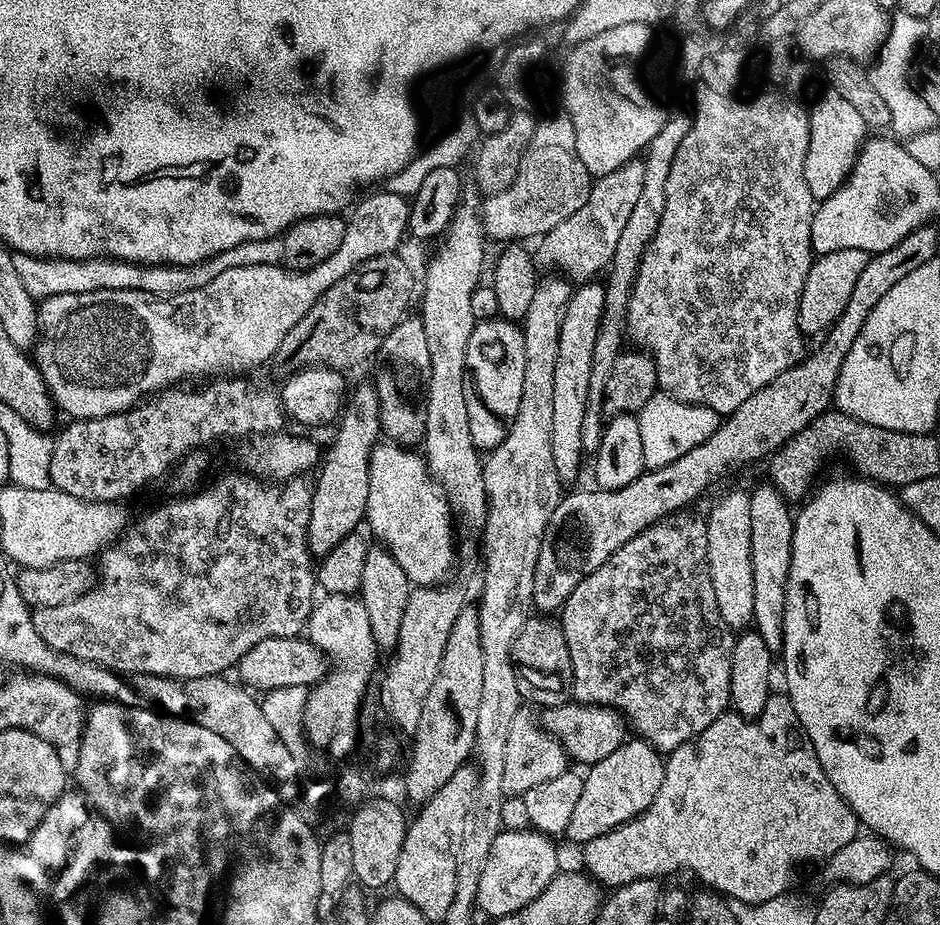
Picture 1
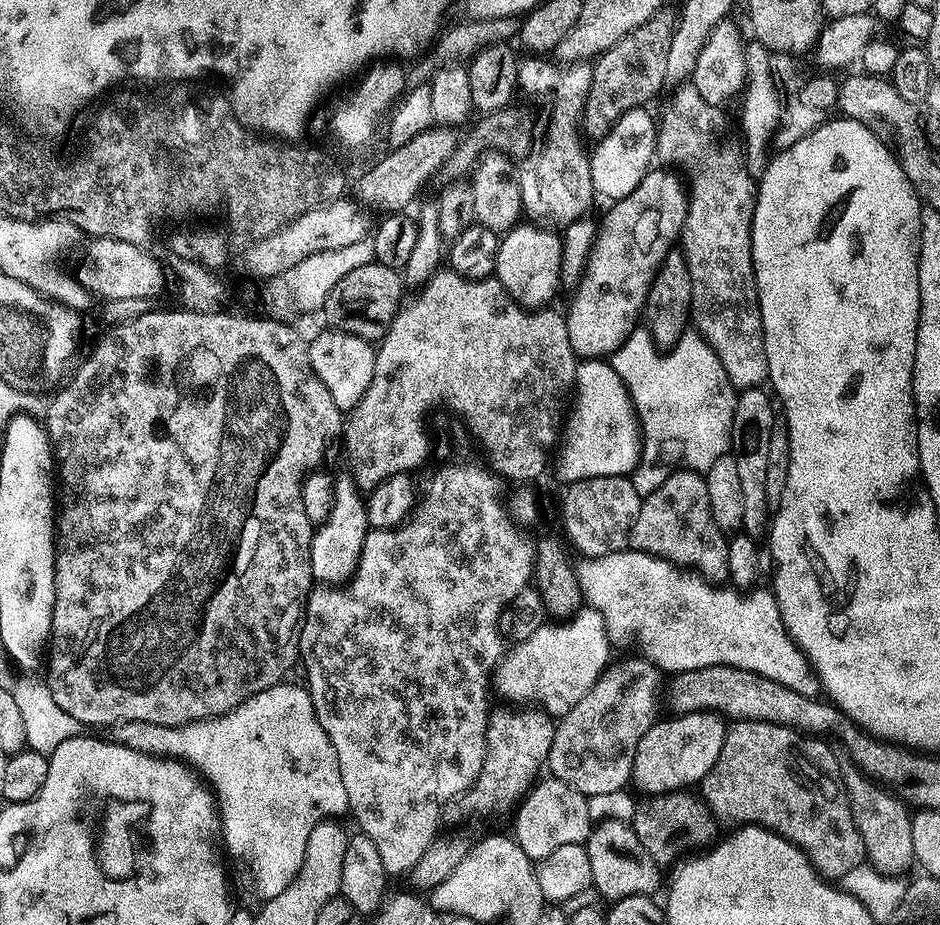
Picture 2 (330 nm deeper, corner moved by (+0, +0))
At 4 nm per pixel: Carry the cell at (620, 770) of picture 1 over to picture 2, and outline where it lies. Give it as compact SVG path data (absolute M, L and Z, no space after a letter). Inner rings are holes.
M685 712L669 717L669 720L660 718L652 723L634 750L631 783L637 784L644 794L679 792L699 785L718 762L718 754L722 754L726 724L717 713Z

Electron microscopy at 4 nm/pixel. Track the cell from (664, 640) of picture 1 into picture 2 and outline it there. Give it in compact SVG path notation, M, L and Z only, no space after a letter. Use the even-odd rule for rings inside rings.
M691 470L673 471L662 486L643 497L630 531L633 549L661 556L685 570L695 570L709 582L728 580L728 541L718 522L714 522L707 479Z

